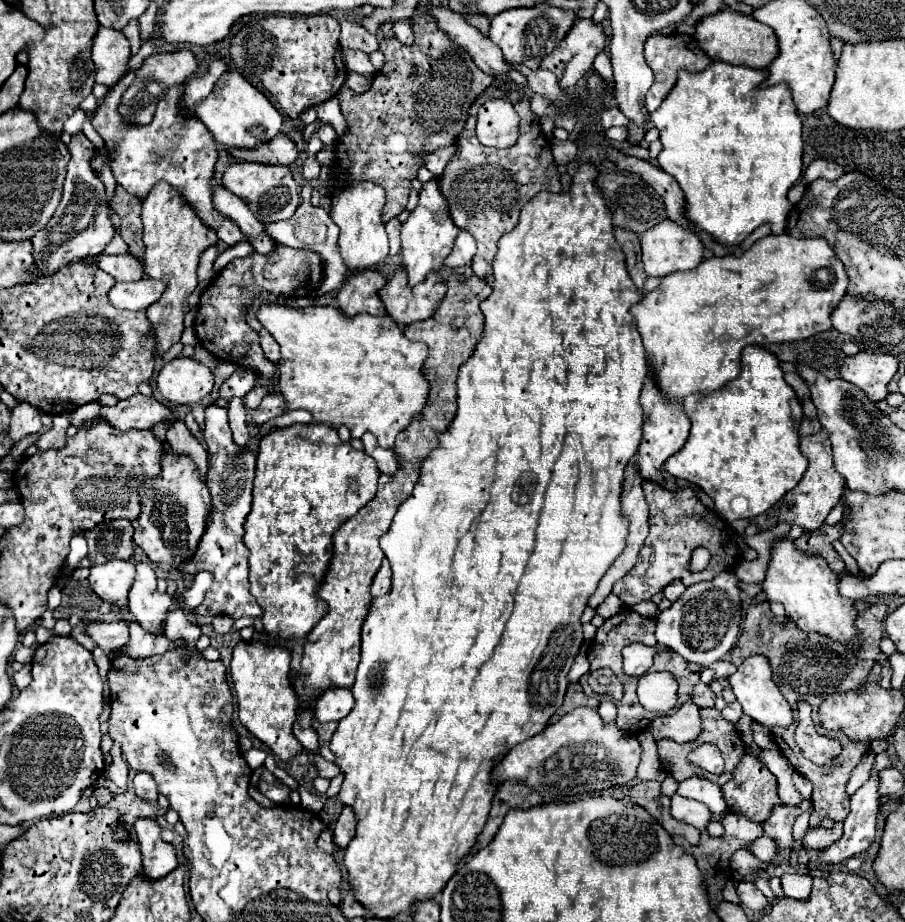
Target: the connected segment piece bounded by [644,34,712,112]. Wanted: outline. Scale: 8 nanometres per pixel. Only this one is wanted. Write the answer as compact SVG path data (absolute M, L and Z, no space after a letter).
M654 34L646 40L644 44L644 56L648 66L654 72L654 84L646 94L646 110L654 112L660 108L660 104L664 102L664 98L672 92L672 88L676 86L678 80L678 72L680 70L688 70L688 72L702 72L708 64L712 64L712 60L700 50L700 46L696 44L696 40L692 36L686 34L670 34L670 36L662 36L662 34Z

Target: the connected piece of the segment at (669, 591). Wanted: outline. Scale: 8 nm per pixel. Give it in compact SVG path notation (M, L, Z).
M674 580L672 584L668 584L668 586L664 588L664 598L668 598L670 602L674 602L684 590L686 590L686 586L682 584L682 580Z

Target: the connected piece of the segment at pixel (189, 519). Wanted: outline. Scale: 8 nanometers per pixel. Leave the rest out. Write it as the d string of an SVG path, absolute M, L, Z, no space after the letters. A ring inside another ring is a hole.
M166 450L162 460L162 474L156 480L144 482L140 490L142 514L132 522L134 542L144 550L150 562L158 568L170 572L178 570L180 564L186 564L190 556L196 554L200 536L208 526L208 516L212 510L212 498L208 486L200 480L194 462L188 456L176 456L172 450Z

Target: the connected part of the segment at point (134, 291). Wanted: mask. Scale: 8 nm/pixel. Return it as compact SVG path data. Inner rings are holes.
M136 280L136 282L116 282L110 292L110 304L118 310L146 310L152 302L156 302L164 292L164 282L158 280Z

